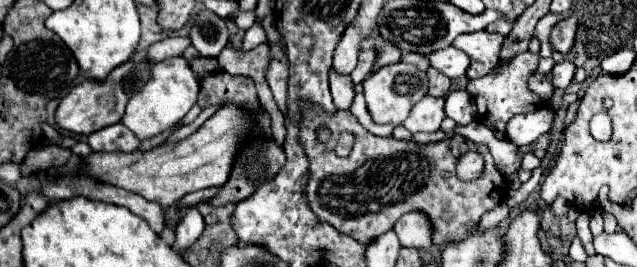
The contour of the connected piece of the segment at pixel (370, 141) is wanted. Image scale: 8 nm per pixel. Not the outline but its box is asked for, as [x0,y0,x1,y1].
[304,110,506,246]

